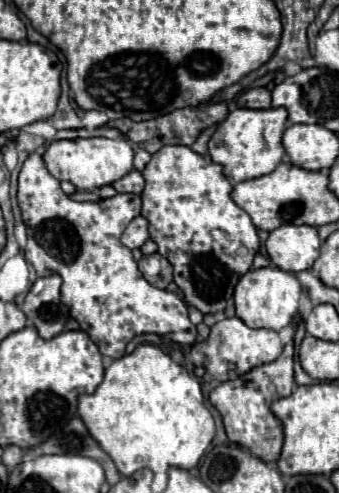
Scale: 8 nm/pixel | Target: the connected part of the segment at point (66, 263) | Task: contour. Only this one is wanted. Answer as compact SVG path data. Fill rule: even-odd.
M31 153L19 173L17 199L29 235L29 243L25 247L25 259L33 267L45 267L61 275L63 279L61 301L69 307L71 317L79 323L79 327L97 343L101 355L107 355L111 359L121 357L125 353L127 343L143 333L155 333L179 345L195 343L197 331L195 325L189 321L187 305L179 299L177 293L167 289L157 289L155 285L147 283L137 269L137 261L133 259L131 249L121 243L121 233L125 231L129 221L141 213L139 195L115 195L111 199L99 199L95 203L73 201L63 193L61 183L53 175L49 175L43 157L39 153Z

